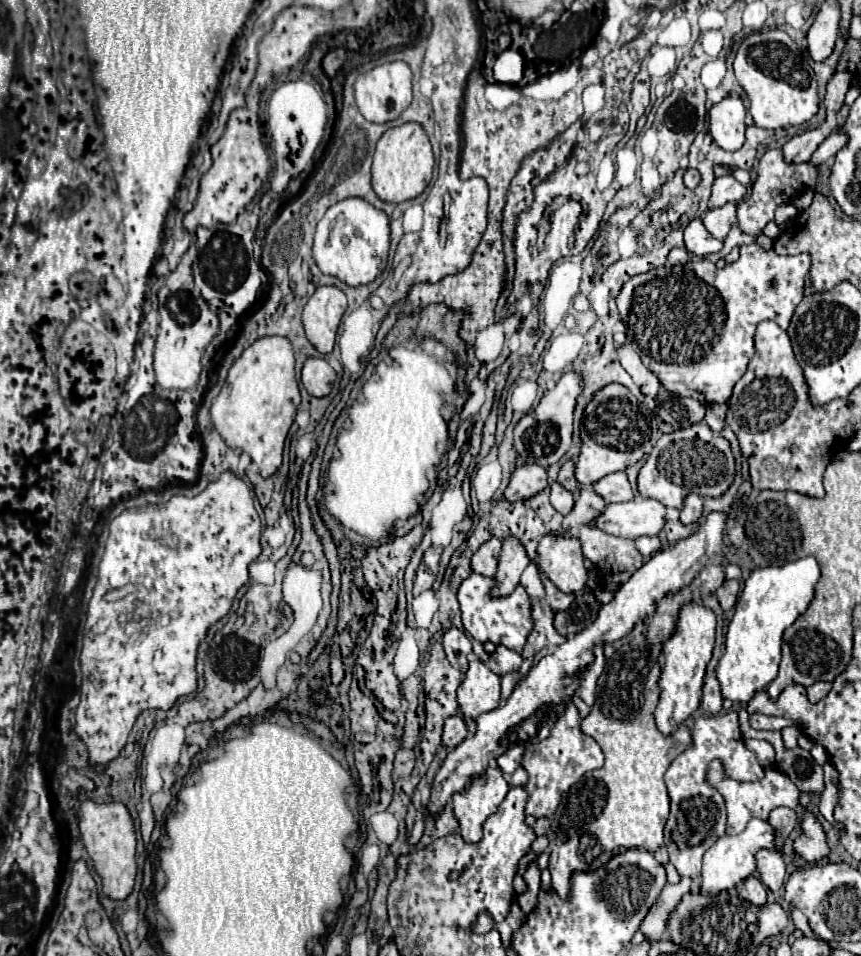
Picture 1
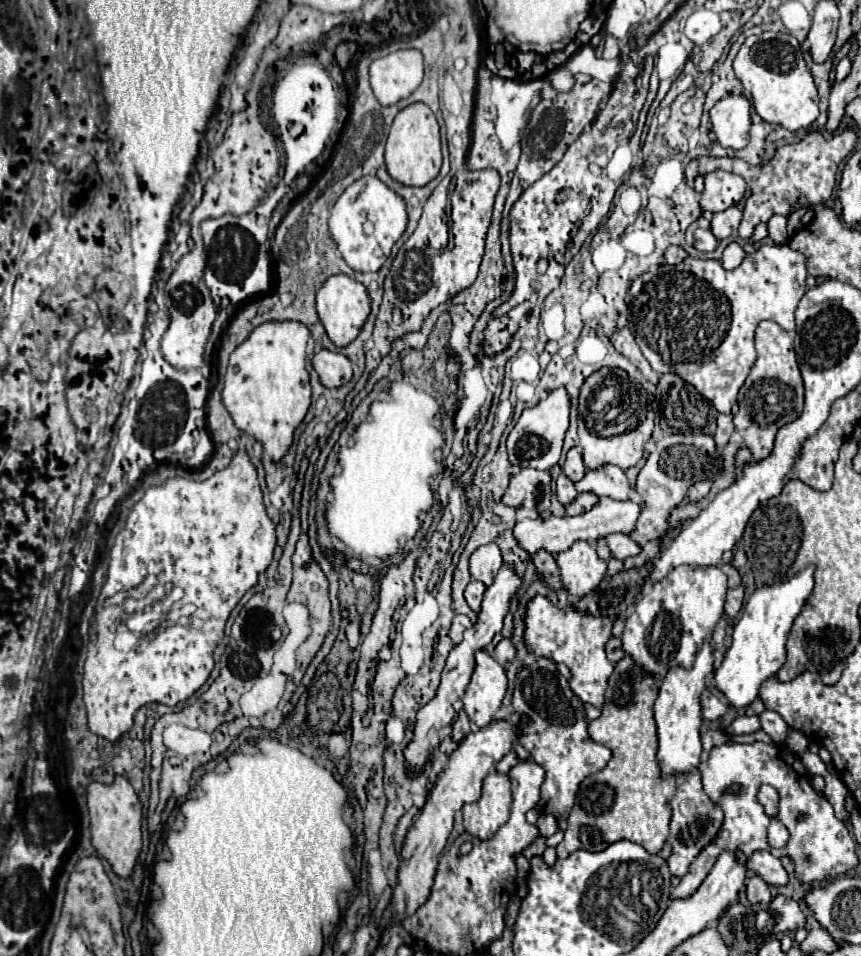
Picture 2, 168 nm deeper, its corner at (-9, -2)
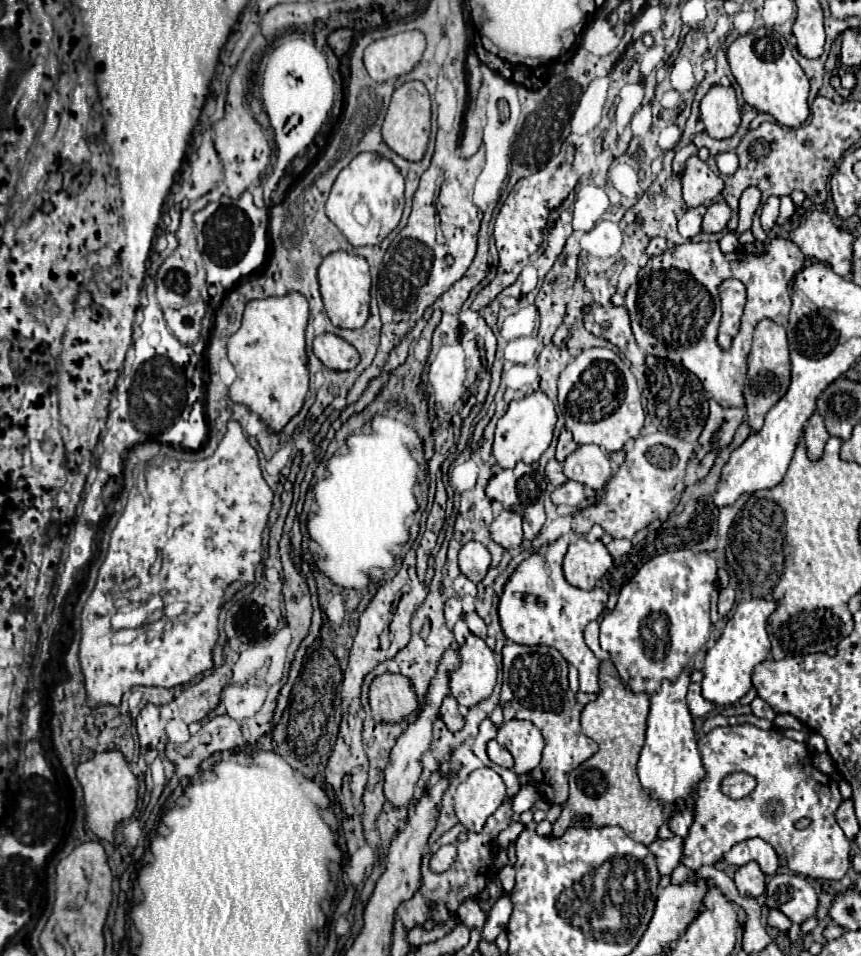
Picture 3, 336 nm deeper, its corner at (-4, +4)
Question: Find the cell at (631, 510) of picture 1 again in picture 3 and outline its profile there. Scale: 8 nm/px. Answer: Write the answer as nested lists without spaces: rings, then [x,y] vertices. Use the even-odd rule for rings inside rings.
[[[503,510],[499,516],[489,526],[489,534],[493,542],[497,542],[503,548],[517,548],[523,540],[523,530],[521,530],[521,516],[515,512]]]

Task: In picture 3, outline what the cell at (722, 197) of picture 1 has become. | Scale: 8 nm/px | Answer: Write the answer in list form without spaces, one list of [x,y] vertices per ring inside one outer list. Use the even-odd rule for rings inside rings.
[[[689,156],[685,160],[685,168],[681,172],[681,192],[687,208],[695,208],[699,204],[709,206],[715,196],[721,194],[723,180],[715,174],[703,160],[697,156]]]

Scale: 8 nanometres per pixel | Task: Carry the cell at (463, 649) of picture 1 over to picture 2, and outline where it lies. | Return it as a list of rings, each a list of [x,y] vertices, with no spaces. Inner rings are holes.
[[[456,616],[454,620],[452,620],[452,628],[450,628],[450,638],[452,638],[452,642],[454,644],[460,644],[462,642],[462,634],[468,630],[468,628],[472,628],[472,622],[470,622],[470,618],[468,616]]]

